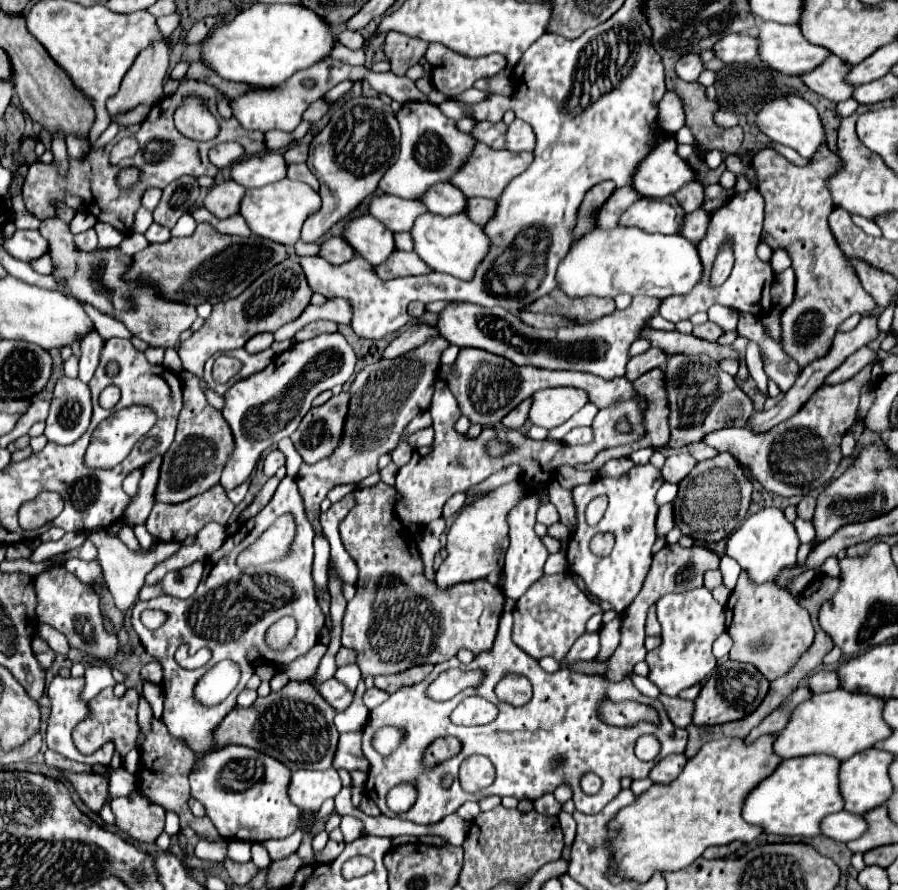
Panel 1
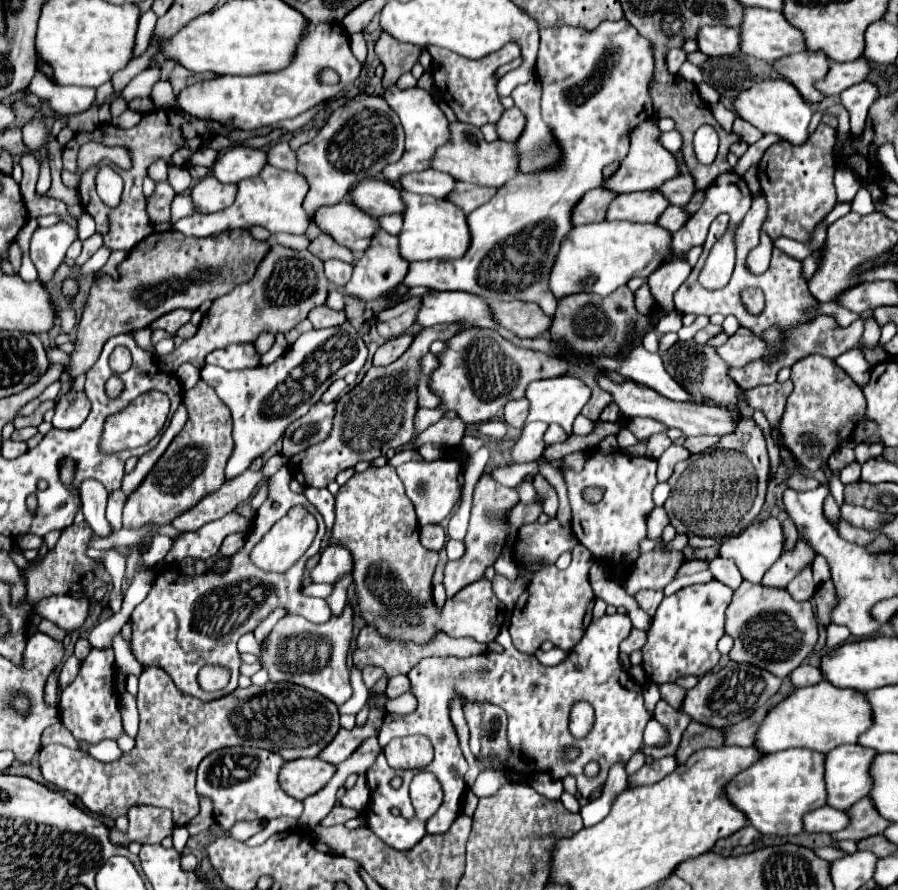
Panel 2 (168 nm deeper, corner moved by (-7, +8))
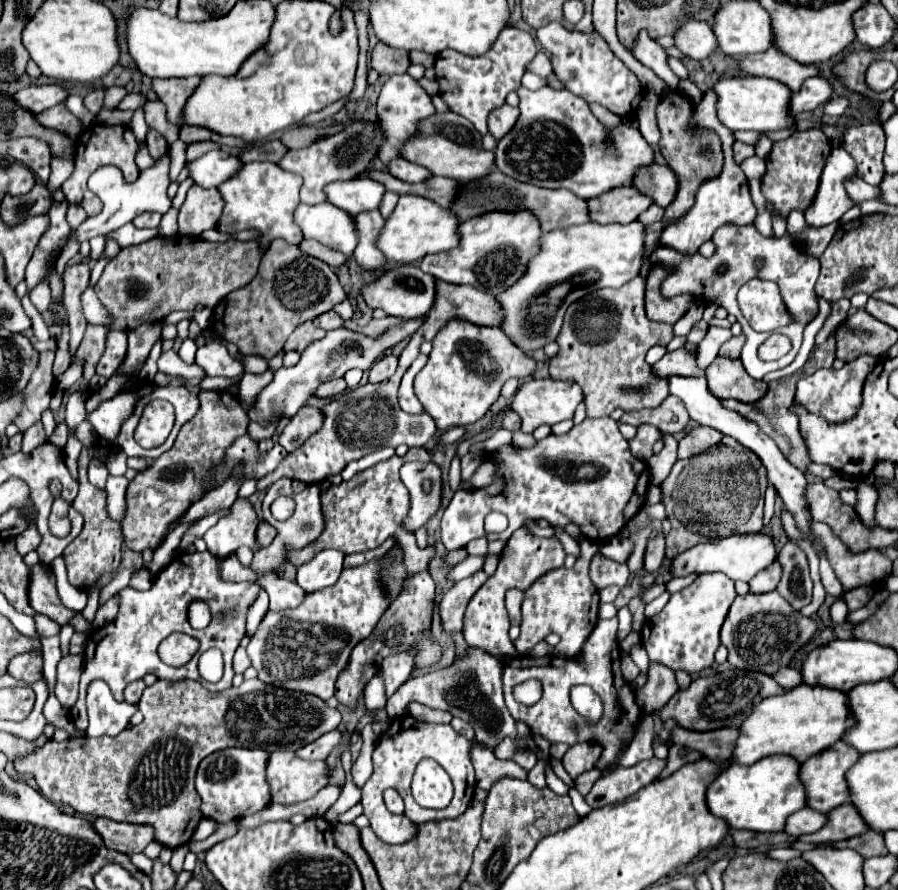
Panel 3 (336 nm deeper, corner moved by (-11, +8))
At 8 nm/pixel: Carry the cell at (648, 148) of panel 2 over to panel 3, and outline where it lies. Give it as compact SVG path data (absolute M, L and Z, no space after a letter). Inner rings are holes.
M520 86L516 92L520 96L520 116L514 128L498 140L494 154L496 168L506 176L540 188L566 188L588 200L610 188L628 186L638 166L654 162L654 152L640 130L624 124L612 130L606 128L580 96L550 86L536 92ZM608 144L614 144L616 156L606 152Z

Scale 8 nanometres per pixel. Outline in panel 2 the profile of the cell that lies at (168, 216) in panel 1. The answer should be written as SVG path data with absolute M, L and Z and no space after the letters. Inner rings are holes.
M166 182L156 184L156 192L148 198L148 216L154 224L170 222L170 206L174 196L176 196L176 190L170 184Z

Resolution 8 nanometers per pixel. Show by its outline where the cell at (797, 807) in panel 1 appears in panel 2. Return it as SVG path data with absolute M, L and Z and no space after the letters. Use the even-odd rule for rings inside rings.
M794 748L776 754L764 754L756 764L734 776L726 788L728 800L740 808L748 822L762 834L788 836L804 830L804 816L826 804L824 754L806 748Z

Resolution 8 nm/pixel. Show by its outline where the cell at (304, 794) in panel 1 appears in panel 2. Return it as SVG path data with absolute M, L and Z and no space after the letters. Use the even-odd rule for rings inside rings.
M318 758L290 760L282 766L280 784L286 794L294 796L296 800L304 800L322 790L334 774L336 766Z

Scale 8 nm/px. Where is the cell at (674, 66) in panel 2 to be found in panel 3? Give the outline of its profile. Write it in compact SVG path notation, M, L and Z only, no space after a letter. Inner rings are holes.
M640 32L640 34L636 36L632 48L634 48L634 50L632 50L632 56L634 56L638 62L642 62L642 64L648 66L650 70L654 70L654 72L656 72L662 80L666 80L672 88L678 86L678 80L680 80L680 78L668 68L668 64L666 64L668 56L666 56L664 48L662 48L660 44L656 44L646 32Z

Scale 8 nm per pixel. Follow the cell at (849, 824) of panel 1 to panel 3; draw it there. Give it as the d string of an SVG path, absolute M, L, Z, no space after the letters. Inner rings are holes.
M800 808L798 812L790 814L786 818L786 826L784 832L790 836L800 836L800 834L812 834L818 828L822 828L822 824L826 822L826 814L814 812L812 808Z

